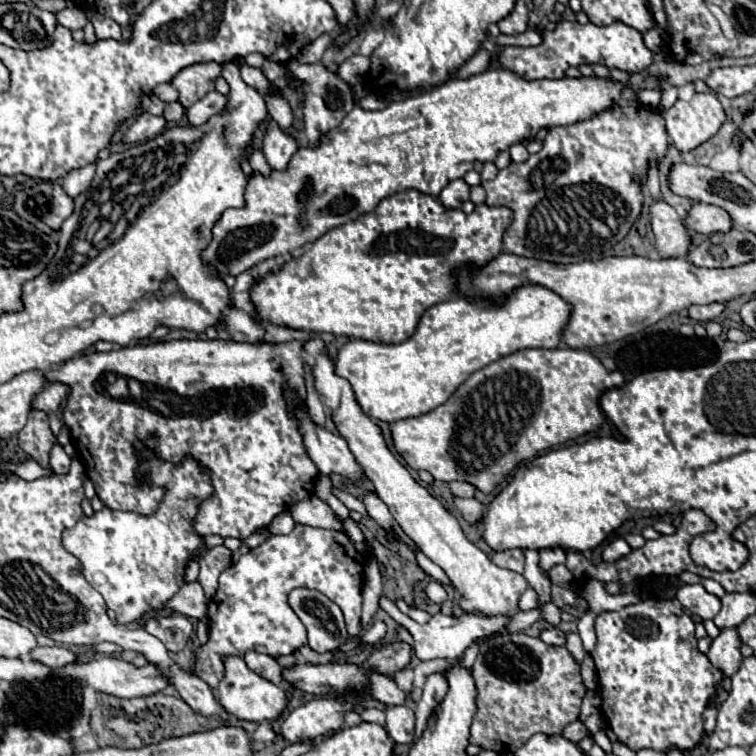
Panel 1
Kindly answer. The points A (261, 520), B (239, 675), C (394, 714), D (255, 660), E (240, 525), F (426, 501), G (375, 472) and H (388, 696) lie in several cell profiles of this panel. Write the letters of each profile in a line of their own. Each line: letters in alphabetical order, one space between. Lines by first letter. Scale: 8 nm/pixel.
A E
B
C
D
F G
H

